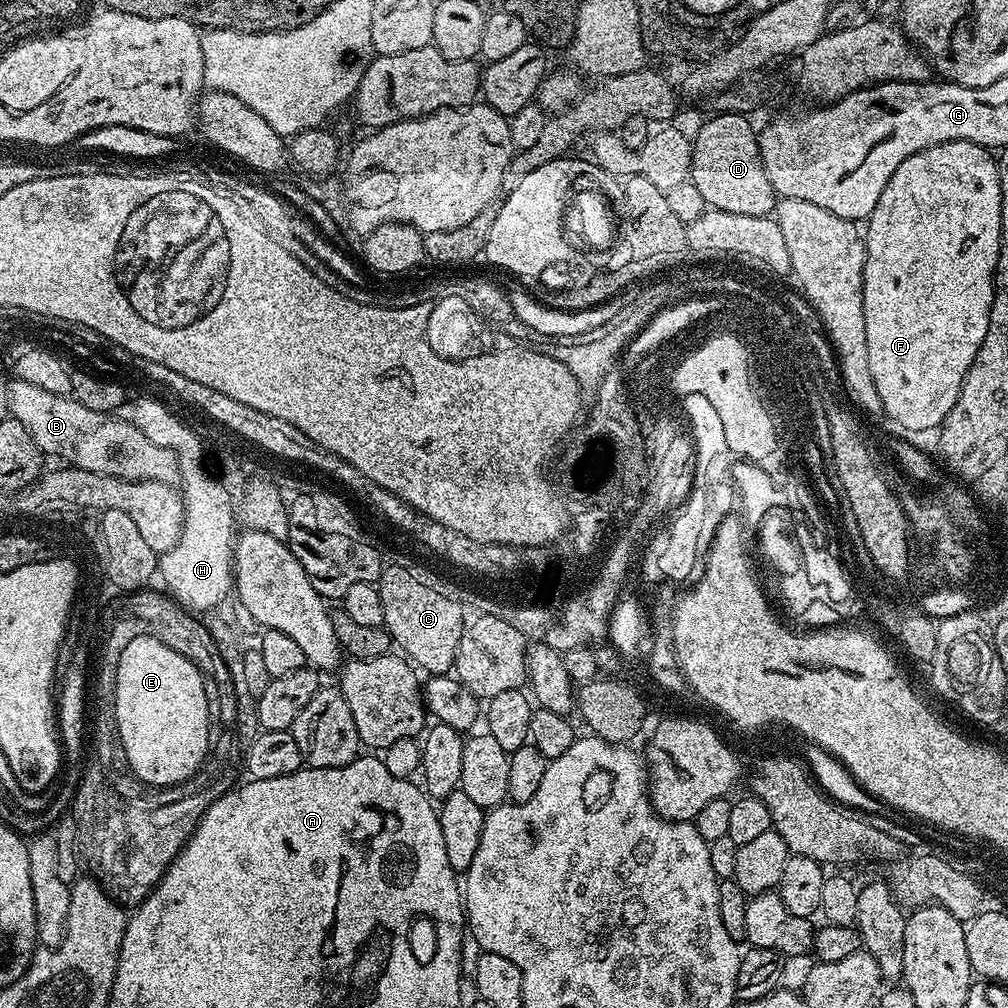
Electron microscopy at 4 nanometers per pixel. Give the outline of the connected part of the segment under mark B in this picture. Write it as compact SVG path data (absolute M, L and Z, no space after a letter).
M17 384L12 392L12 408L45 457L57 456L64 460L60 462L73 468L123 480L159 480L174 460L173 452L154 446L130 422L122 422L115 414L90 410L71 395L59 396L28 384Z

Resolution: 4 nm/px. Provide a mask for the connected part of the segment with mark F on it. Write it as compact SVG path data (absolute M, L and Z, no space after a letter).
M959 140L958 142L942 142L938 146L930 146L926 150L922 150L918 154L914 154L910 158L906 158L906 162L902 162L902 166L898 166L898 170L894 170L894 174L890 177L890 182L886 182L886 190L882 190L882 198L878 198L878 206L874 206L872 215L866 221L866 235L864 237L864 275L862 287L862 311L864 321L866 322L866 346L870 354L870 374L874 374L874 386L878 386L878 398L882 398L882 406L884 407L883 415L889 416L896 424L901 424L904 428L909 428L912 432L928 432L939 429L940 423L946 418L946 414L950 414L950 406L954 406L954 402L958 402L958 394L962 390L962 382L966 378L966 374L970 370L970 366L974 362L974 358L978 354L978 350L982 346L982 342L986 338L986 330L990 322L990 310L992 309L992 294L996 282L996 263L998 262L998 254L1000 253L1000 223L1002 222L1002 194L1000 193L1000 166L997 157L991 151L982 146L978 146L974 142L966 142Z

